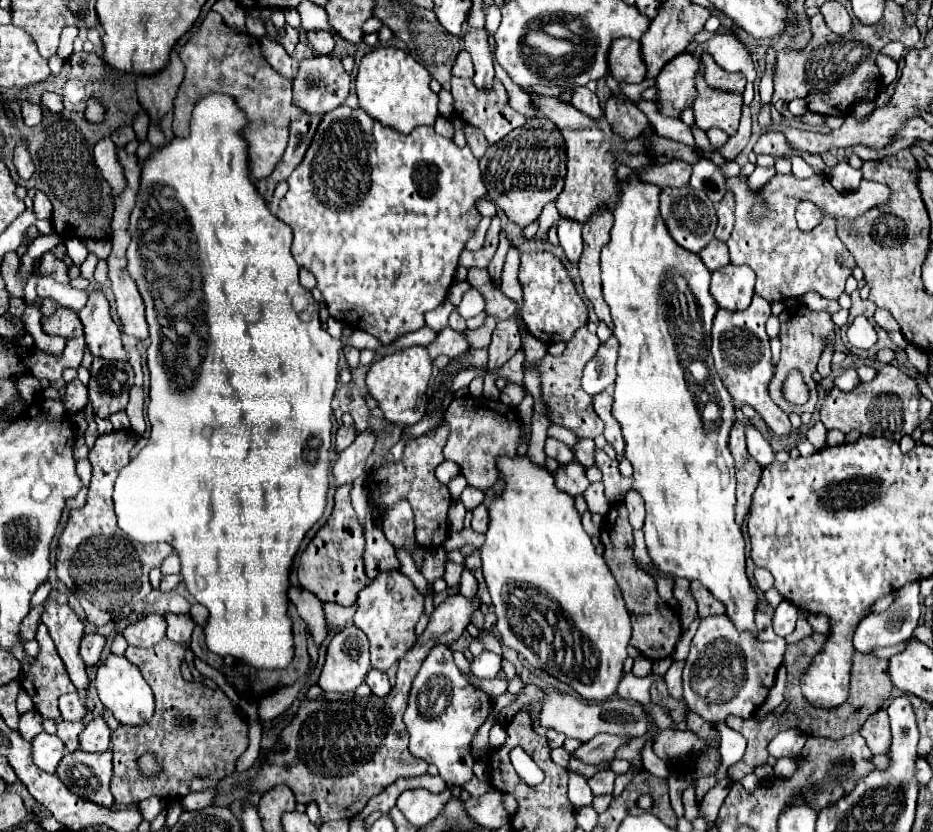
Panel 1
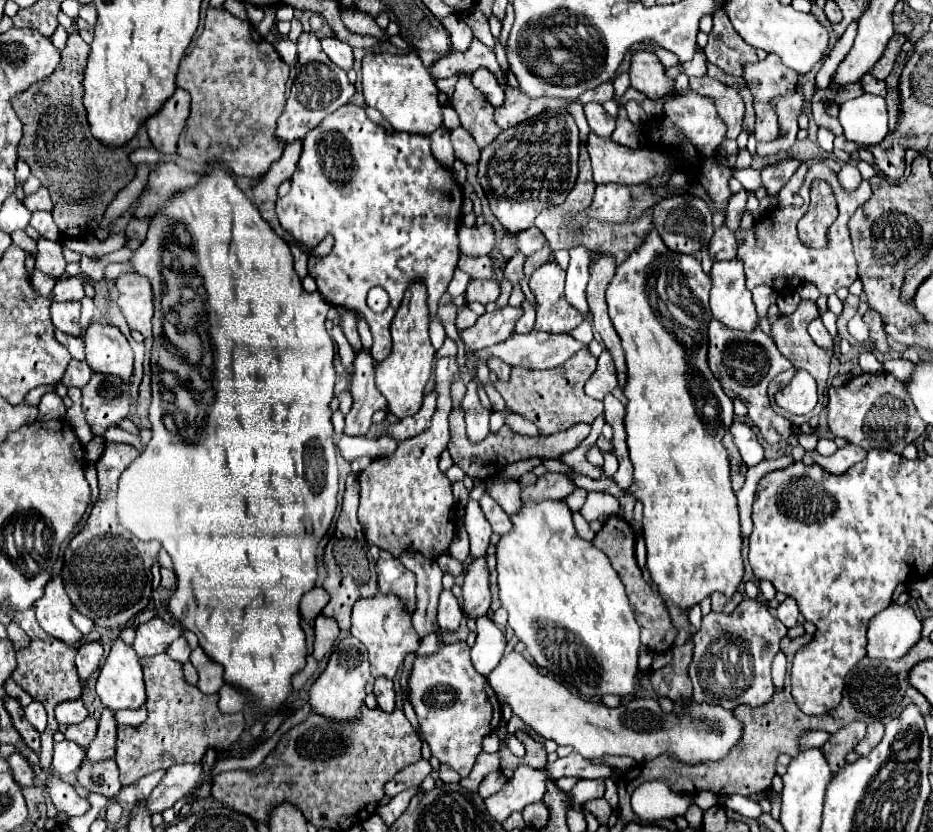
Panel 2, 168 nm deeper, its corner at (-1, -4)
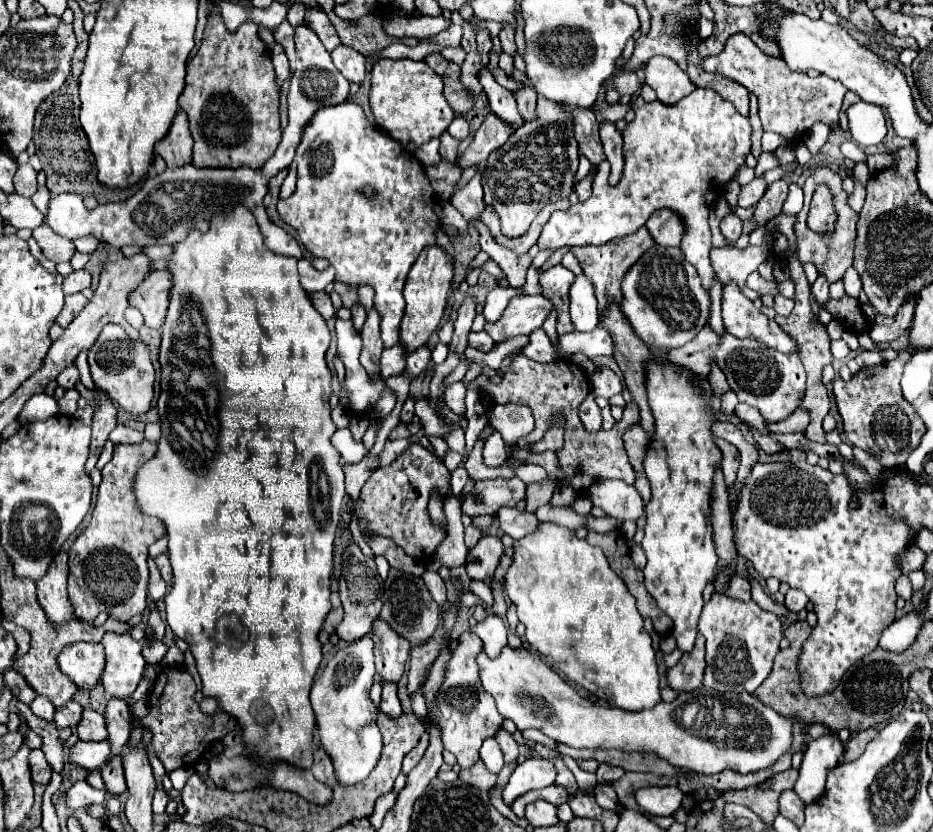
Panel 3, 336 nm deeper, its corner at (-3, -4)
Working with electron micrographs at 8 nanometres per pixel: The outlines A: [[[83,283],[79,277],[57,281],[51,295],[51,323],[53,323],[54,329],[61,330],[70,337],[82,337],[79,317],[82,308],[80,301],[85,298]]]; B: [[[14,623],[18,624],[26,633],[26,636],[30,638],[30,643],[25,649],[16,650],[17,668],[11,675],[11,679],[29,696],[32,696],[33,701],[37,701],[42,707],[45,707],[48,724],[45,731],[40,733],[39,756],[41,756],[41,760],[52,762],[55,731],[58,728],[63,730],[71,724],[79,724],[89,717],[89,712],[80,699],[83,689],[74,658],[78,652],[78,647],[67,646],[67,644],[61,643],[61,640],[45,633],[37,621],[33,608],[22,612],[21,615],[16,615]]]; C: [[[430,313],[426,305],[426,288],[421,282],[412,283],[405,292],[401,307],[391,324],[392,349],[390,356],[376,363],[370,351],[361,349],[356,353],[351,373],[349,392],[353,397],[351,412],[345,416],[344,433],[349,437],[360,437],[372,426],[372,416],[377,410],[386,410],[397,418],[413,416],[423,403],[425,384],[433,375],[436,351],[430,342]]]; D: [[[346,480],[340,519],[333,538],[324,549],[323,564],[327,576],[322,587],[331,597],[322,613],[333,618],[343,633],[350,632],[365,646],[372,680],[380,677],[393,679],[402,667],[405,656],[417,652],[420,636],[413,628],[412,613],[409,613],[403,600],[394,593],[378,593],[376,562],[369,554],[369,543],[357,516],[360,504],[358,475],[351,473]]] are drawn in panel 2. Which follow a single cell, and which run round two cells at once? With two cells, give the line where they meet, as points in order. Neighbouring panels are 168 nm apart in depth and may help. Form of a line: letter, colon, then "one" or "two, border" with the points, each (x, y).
A: two, border (52, 301), (66, 301), (79, 301)
B: two, border (79, 699), (68, 699), (53, 709), (54, 718), (59, 727)
C: two, border (376, 363), (373, 373), (374, 384), (384, 397), (387, 411)
D: two, border (377, 593), (368, 597), (362, 596), (354, 603), (350, 613), (349, 631)

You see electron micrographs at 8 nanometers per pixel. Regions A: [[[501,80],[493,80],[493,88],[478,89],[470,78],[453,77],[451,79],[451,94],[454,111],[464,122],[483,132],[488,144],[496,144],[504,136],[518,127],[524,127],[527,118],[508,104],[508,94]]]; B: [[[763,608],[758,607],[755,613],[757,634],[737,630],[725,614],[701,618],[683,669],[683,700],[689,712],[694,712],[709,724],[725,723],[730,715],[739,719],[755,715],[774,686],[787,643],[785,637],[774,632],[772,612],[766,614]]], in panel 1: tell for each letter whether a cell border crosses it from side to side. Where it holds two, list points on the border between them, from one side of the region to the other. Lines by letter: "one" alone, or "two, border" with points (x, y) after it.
A: one
B: one

